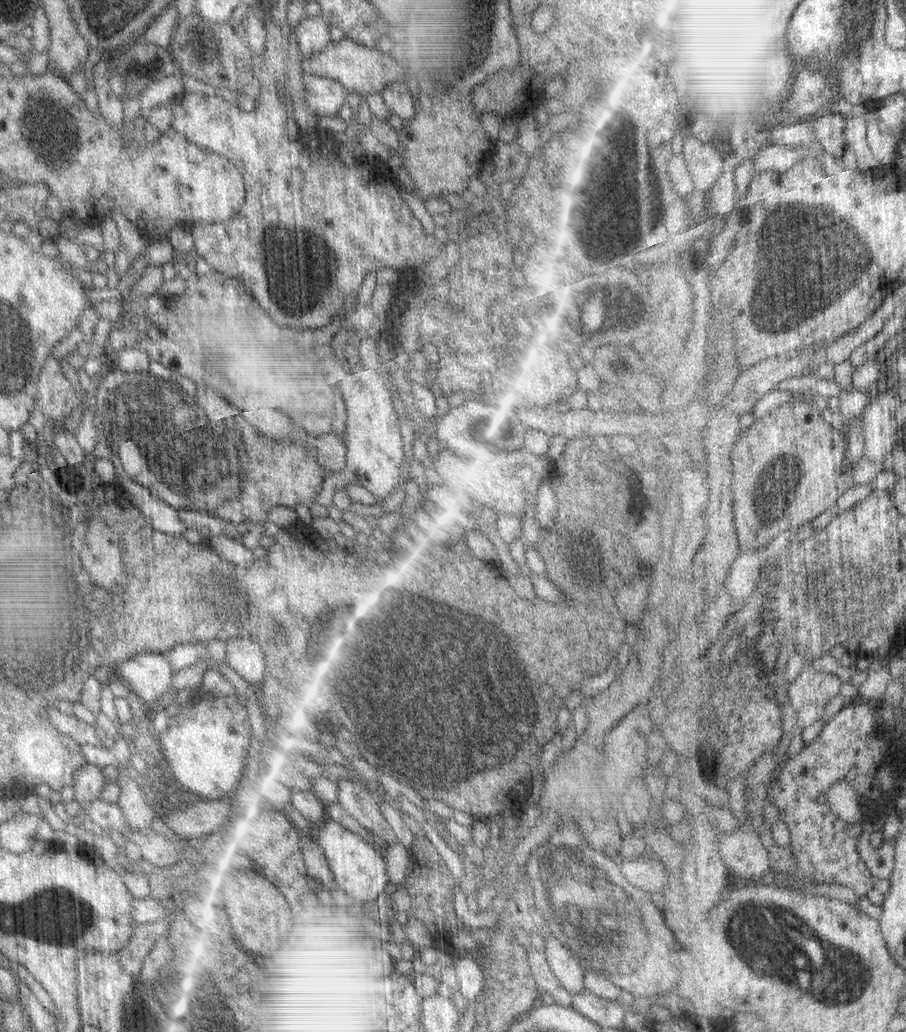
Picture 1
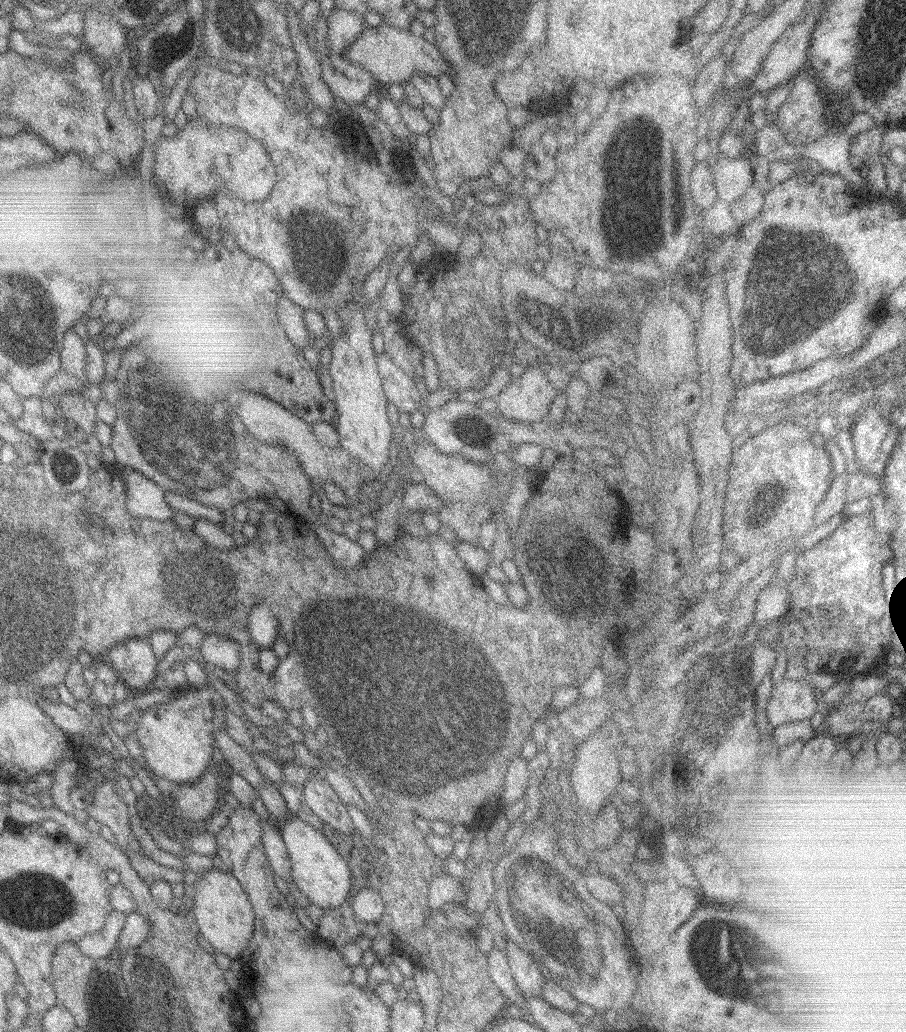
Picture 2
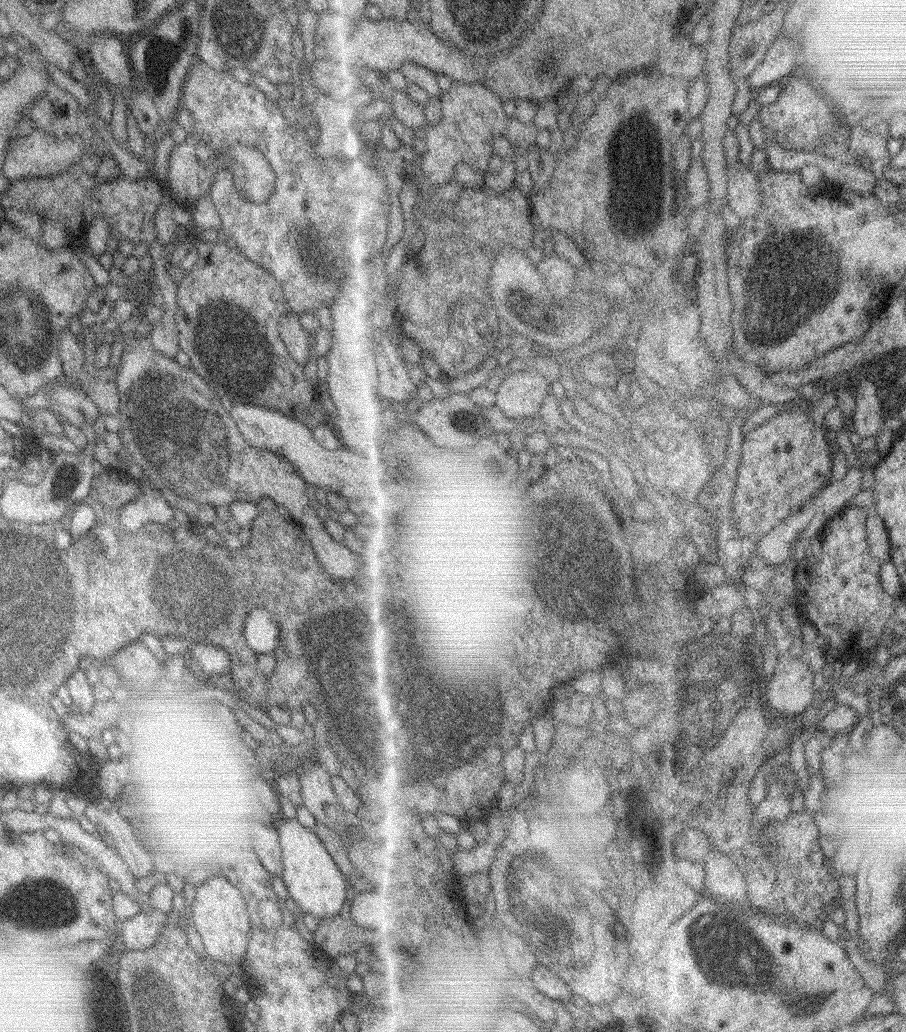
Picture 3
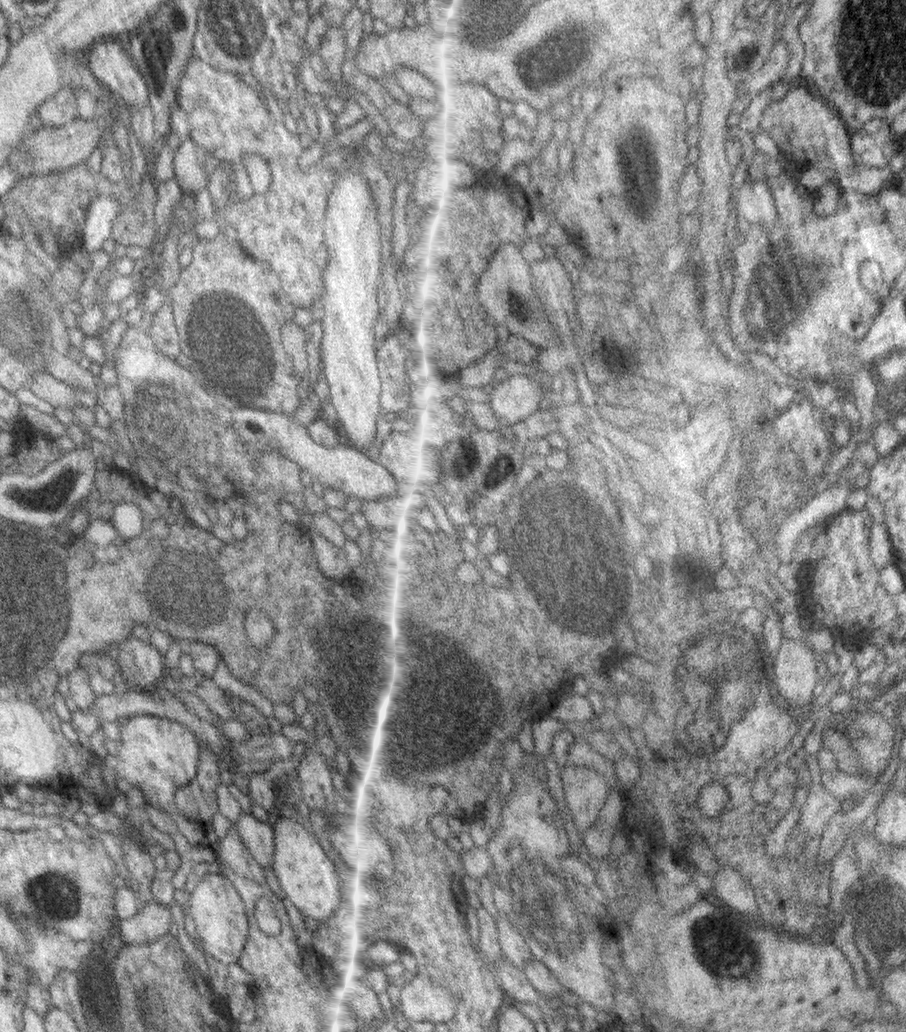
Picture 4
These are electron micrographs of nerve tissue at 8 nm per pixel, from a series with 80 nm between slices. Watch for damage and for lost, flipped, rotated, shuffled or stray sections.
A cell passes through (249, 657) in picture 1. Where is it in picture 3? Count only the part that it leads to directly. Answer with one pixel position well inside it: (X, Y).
(211, 661)

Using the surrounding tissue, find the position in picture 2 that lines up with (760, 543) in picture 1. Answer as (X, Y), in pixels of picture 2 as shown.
(742, 565)

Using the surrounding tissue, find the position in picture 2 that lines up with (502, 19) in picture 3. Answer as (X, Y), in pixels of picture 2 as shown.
(502, 26)

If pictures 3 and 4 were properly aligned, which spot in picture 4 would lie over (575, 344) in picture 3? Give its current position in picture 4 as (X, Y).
(576, 345)

